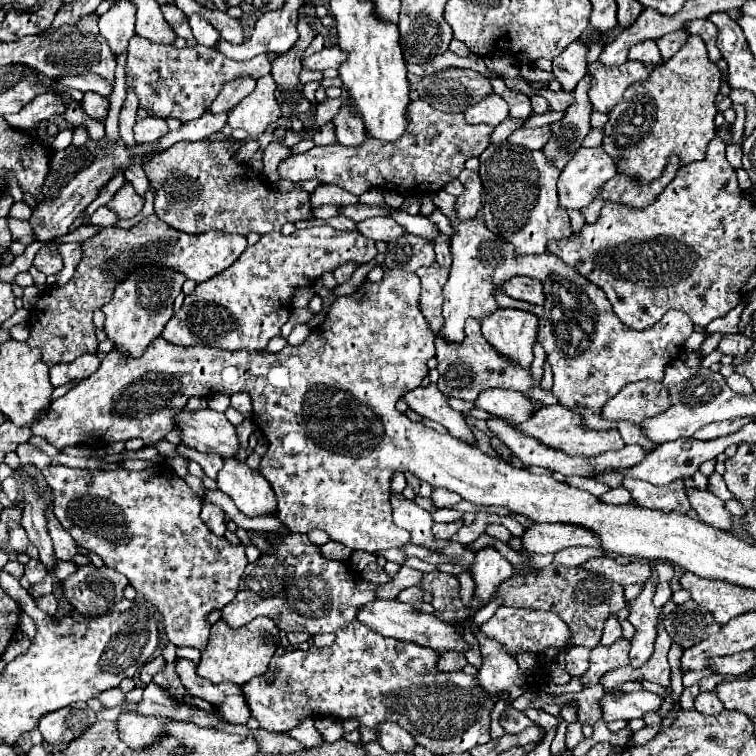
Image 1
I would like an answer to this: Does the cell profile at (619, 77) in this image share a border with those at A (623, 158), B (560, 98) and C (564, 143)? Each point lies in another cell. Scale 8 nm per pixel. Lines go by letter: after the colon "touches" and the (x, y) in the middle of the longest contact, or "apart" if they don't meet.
A: touches (628, 89)
B: apart
C: touches (591, 89)

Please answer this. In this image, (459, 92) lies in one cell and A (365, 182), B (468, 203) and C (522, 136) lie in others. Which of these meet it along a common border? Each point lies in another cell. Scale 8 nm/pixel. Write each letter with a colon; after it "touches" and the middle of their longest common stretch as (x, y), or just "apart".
A: touches (437, 108)
B: apart
C: apart

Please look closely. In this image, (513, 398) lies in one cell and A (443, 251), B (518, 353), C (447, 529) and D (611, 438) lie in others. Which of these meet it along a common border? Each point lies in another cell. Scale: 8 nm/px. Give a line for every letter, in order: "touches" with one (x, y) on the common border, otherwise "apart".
A: apart
B: apart
C: apart
D: touches (523, 420)

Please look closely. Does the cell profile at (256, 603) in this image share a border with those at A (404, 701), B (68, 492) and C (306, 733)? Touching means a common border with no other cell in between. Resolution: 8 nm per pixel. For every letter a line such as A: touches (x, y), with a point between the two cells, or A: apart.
A: touches (345, 626)
B: touches (238, 587)
C: apart

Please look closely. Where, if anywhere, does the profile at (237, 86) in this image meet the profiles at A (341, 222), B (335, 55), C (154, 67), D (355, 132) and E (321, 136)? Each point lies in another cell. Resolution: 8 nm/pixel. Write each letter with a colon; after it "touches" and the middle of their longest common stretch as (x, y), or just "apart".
A: apart
B: apart
C: touches (224, 85)
D: apart
E: apart

